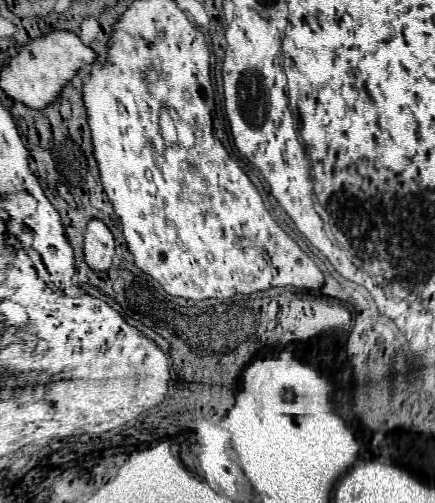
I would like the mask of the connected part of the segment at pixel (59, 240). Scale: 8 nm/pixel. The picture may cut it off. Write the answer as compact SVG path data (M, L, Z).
M43 192L29 194L33 194L39 200L37 212L25 220L25 224L33 230L35 236L33 248L41 254L41 260L45 262L49 274L53 274L53 284L57 288L65 288L65 272L75 272L73 248L65 236L59 212L51 206L47 196Z

